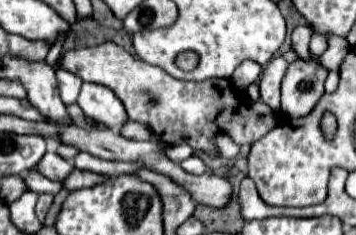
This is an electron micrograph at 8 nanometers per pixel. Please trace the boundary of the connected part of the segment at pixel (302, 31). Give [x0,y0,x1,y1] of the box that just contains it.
[291,25,312,58]

